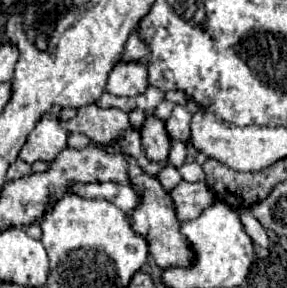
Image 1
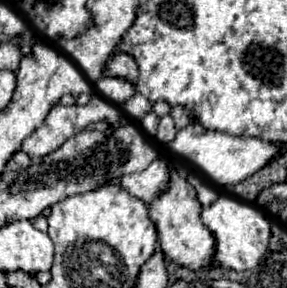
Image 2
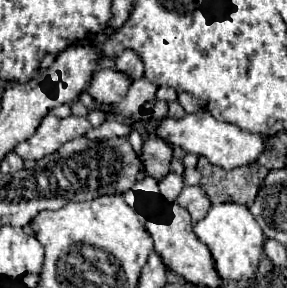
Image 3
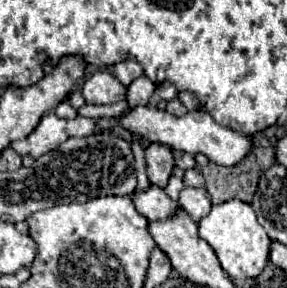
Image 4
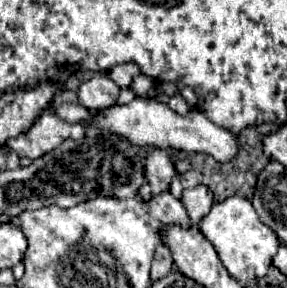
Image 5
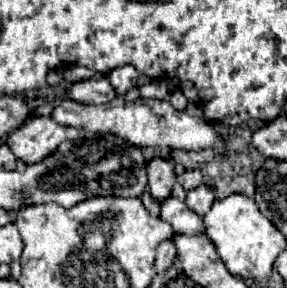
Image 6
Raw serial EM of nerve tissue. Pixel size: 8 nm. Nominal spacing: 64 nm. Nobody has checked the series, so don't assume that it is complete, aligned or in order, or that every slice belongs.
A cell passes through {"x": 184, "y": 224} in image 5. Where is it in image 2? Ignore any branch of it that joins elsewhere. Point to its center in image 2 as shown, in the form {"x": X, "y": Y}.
{"x": 153, "y": 182}

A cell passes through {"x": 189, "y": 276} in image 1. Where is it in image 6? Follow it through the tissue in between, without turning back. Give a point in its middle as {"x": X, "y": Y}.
{"x": 248, "y": 242}

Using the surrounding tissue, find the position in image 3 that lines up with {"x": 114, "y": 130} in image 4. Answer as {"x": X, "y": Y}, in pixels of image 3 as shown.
{"x": 114, "y": 130}

